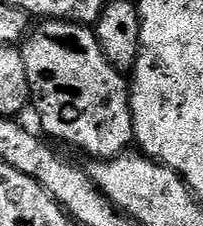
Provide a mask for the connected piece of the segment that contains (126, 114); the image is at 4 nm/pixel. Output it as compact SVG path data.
M50 18L40 23L42 26L32 31L20 47L23 68L27 68L27 84L31 95L32 109L37 109L41 126L50 134L54 143L62 142L73 150L82 150L93 160L118 158L134 145L133 113L129 103L130 83L126 75L103 56L96 33L88 25L80 22L64 22Z

